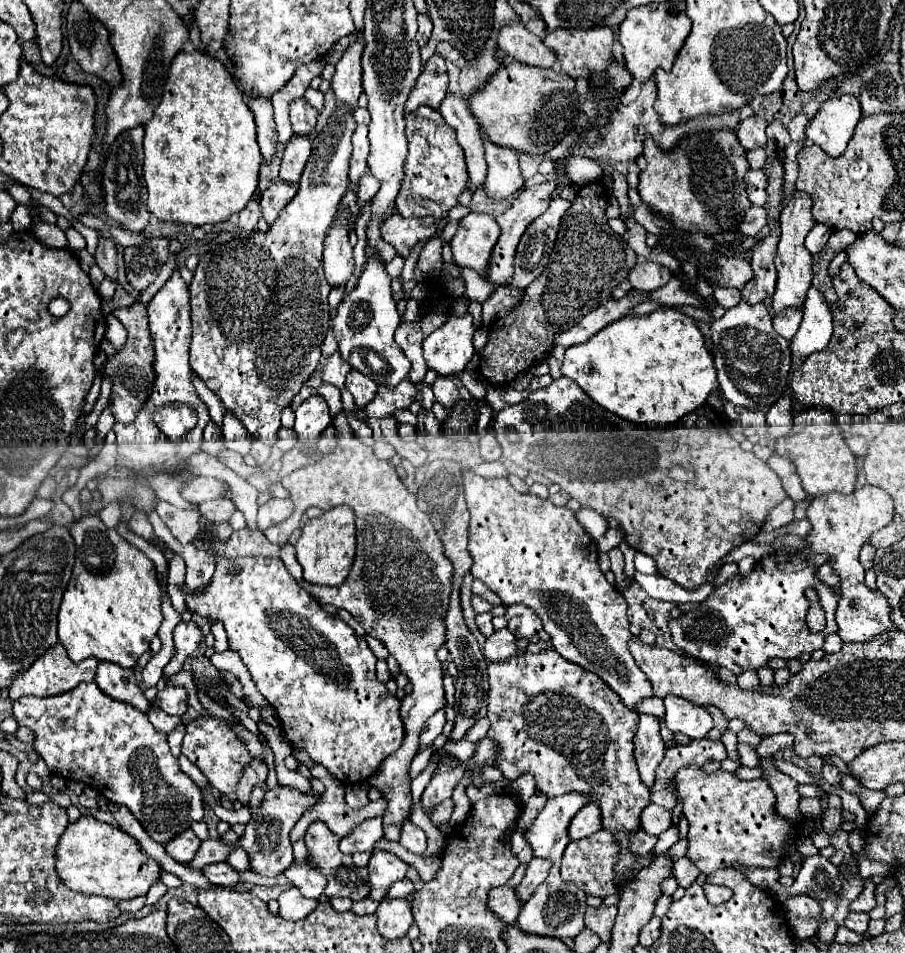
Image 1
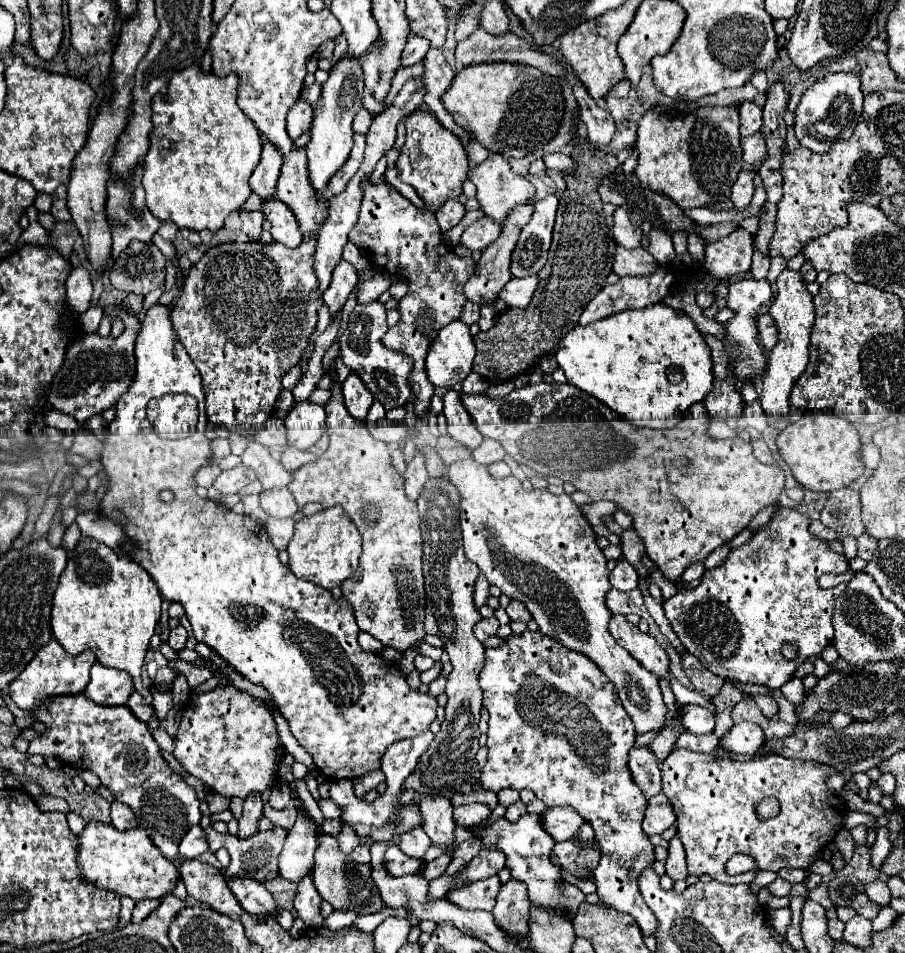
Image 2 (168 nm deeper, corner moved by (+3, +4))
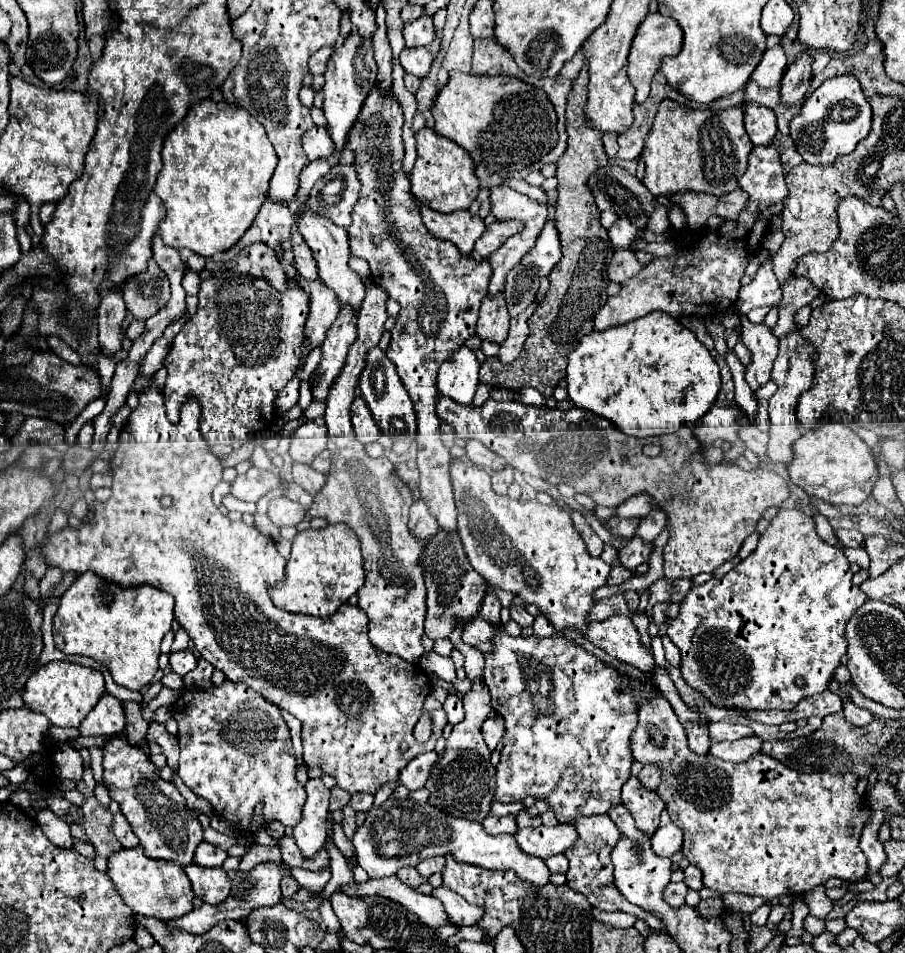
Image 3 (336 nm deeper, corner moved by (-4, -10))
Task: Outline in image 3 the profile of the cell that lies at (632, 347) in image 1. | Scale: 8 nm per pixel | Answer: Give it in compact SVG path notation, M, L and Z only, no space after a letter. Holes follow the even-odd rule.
M652 312L628 324L586 334L576 350L568 356L566 382L570 388L570 400L576 408L610 420L620 432L628 436L648 438L672 434L678 428L694 424L698 418L702 418L720 392L720 370L708 348L694 336L694 332L684 328L668 314Z

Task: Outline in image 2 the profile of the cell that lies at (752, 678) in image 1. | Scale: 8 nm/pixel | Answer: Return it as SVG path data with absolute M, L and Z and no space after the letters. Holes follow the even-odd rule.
M759 694L759 696L755 696L753 700L757 702L757 706L761 708L761 712L763 712L765 716L775 716L775 714L779 712L777 702L775 702L771 696L767 696L767 694Z

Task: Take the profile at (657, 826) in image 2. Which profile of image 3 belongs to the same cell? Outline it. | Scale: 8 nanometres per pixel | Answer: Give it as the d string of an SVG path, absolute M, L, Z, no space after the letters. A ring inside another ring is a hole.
M674 824L662 826L652 836L652 850L662 858L672 858L682 848L682 830Z

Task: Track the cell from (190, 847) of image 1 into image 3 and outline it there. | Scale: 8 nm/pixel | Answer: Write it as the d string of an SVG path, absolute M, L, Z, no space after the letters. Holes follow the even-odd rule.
M202 842L196 850L196 856L194 856L194 862L198 866L204 866L204 868L214 868L214 866L222 866L222 862L228 858L228 852L218 848L218 846L212 846L208 842Z

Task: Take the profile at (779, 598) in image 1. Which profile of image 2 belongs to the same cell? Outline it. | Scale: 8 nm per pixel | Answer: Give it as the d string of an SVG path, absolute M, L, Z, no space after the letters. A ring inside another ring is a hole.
M781 508L775 518L771 518L755 536L741 548L731 550L729 558L715 570L707 570L701 584L691 590L677 592L669 600L665 600L665 616L673 628L673 632L683 642L685 650L701 660L701 664L713 674L725 680L761 684L767 688L781 688L795 672L805 658L819 654L825 646L833 642L833 602L845 590L845 584L835 588L821 588L819 576L827 572L845 574L849 564L843 554L831 552L829 546L809 534L807 530L809 518L795 508ZM783 644L795 644L797 656L787 660L781 654Z

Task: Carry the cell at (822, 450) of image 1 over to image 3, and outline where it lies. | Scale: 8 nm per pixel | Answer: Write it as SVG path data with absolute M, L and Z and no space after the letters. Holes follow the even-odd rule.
M824 422L808 430L794 442L794 460L788 466L790 480L806 494L822 498L830 504L862 504L878 480L878 466L866 442L842 422Z

